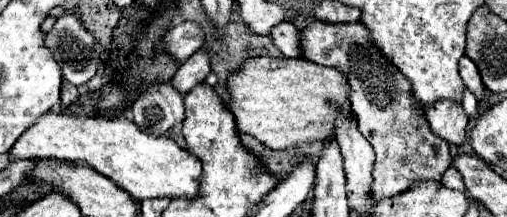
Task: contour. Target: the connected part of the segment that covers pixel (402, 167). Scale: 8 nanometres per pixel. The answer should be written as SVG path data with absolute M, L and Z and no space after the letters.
M313 21L301 31L301 49L305 59L339 69L349 85L351 109L359 119L359 131L373 145L373 201L401 195L417 181L439 181L451 163L449 145L429 129L425 115L411 107L411 83L375 51L371 33L359 21L325 23Z

